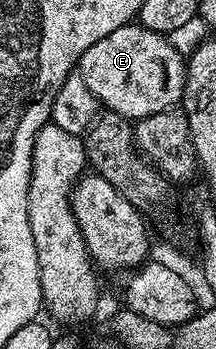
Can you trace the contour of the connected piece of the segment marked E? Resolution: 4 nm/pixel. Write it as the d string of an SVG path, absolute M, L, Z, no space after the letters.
M138 22L122 25L102 40L96 41L81 54L76 68L84 84L97 96L99 103L111 113L119 114L127 120L139 120L175 107L181 101L186 79L183 53L177 51L165 35L150 31Z

